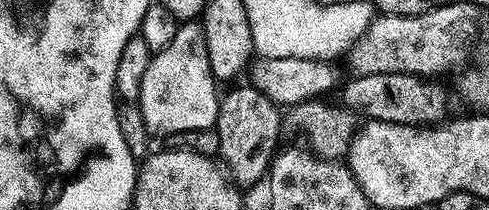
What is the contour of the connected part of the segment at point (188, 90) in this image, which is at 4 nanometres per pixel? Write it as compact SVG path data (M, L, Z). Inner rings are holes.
M187 20L179 25L173 40L165 48L154 51L149 68L145 68L145 80L141 80L141 92L137 103L145 120L148 135L166 136L190 130L209 130L219 115L220 91L211 75L209 56L205 48L202 25Z

